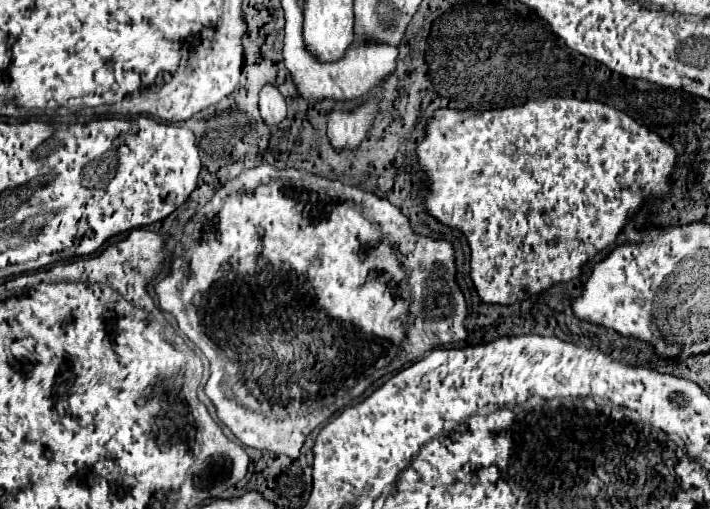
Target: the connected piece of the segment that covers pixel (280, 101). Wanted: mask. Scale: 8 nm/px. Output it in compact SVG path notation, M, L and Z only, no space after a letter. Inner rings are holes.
M265 84L261 88L261 92L259 92L259 110L261 110L261 118L267 124L279 124L279 120L285 118L285 114L287 114L285 98L273 84Z

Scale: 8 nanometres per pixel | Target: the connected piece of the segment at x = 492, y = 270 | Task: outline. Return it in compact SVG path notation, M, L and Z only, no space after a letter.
M547 98L547 100L531 100L523 106L513 106L505 110L483 112L475 116L475 112L459 112L459 110L437 110L435 116L427 124L427 136L417 148L417 156L431 182L425 190L425 208L439 222L459 228L471 246L471 280L479 298L485 304L513 304L525 300L527 296L539 294L551 288L557 282L569 282L581 274L581 264L591 260L599 250L611 244L617 232L625 226L627 218L631 218L637 208L643 204L647 196L669 192L669 172L675 164L675 150L663 142L657 134L649 132L645 126L637 124L625 112L611 108L593 100L573 100L573 98Z

